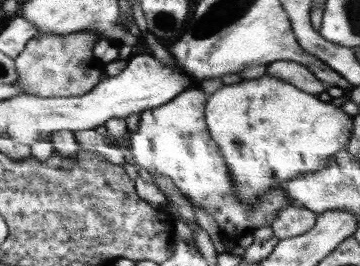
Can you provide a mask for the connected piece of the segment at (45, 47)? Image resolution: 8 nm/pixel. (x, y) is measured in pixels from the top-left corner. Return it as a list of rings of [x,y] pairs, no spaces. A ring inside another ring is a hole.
[[[77,33],[70,35],[46,35],[34,37],[26,43],[24,51],[16,57],[16,66],[18,72],[18,83],[21,85],[22,95],[34,95],[34,97],[74,97],[82,96],[90,92],[100,80],[106,76],[105,63],[96,58],[92,50],[98,43],[100,37],[94,33]]]

